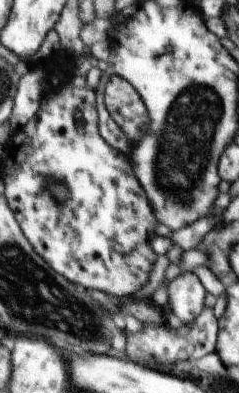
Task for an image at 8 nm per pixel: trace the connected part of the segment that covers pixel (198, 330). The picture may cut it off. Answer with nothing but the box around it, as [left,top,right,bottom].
[123,309,217,366]

